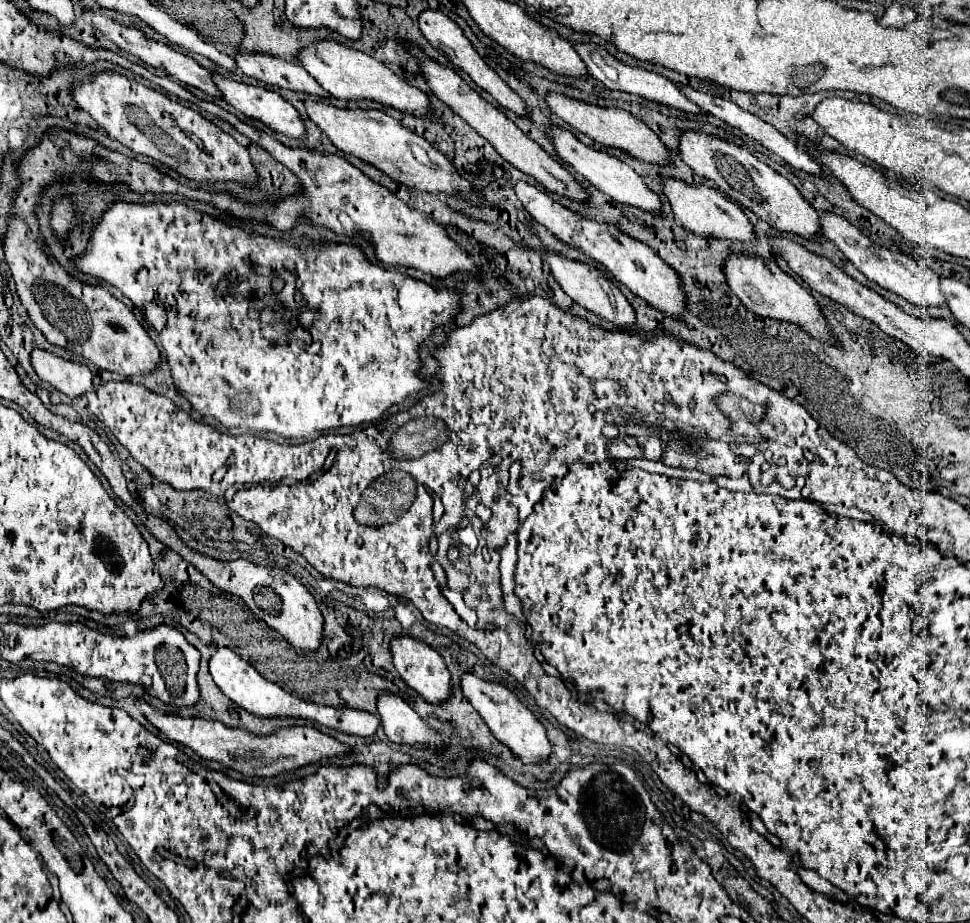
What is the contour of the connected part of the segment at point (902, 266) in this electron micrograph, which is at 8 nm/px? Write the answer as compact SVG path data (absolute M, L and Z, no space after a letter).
M818 211L820 215L820 227L822 235L832 241L846 257L854 263L856 269L860 269L870 281L878 283L880 287L898 293L906 301L918 305L918 307L930 307L930 305L944 305L944 297L938 287L938 275L926 267L920 267L914 263L912 257L904 253L894 253L884 247L876 247L866 235L862 235L854 225L850 225L844 217L830 213L830 211Z

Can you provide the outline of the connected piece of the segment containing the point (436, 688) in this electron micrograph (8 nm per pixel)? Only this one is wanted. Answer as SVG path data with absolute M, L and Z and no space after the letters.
M398 635L392 637L390 641L390 653L392 653L392 663L400 677L426 701L430 703L442 703L450 695L450 673L444 665L444 659L422 639L416 639L412 635Z

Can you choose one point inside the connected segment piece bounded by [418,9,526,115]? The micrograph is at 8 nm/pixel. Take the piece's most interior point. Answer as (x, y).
(442, 32)

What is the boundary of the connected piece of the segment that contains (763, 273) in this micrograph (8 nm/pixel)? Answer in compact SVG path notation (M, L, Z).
M730 253L724 261L724 277L732 293L738 295L738 299L756 315L760 317L772 317L772 319L782 319L800 325L808 333L816 335L820 341L834 341L830 335L830 329L814 301L814 297L800 287L788 273L784 273L776 261L772 259L762 259L758 255L746 255L746 253Z

